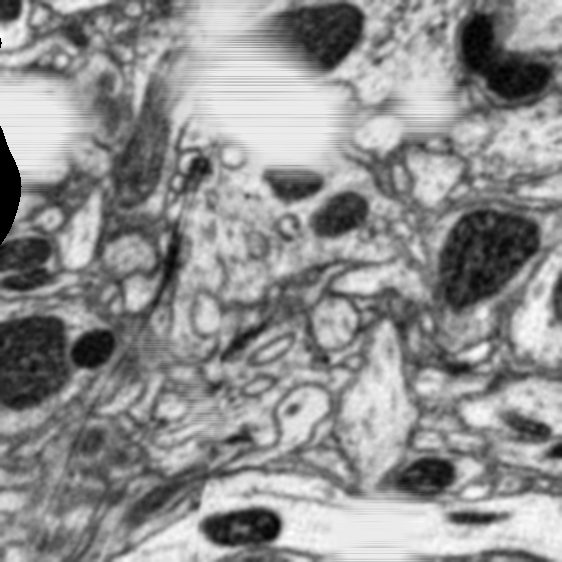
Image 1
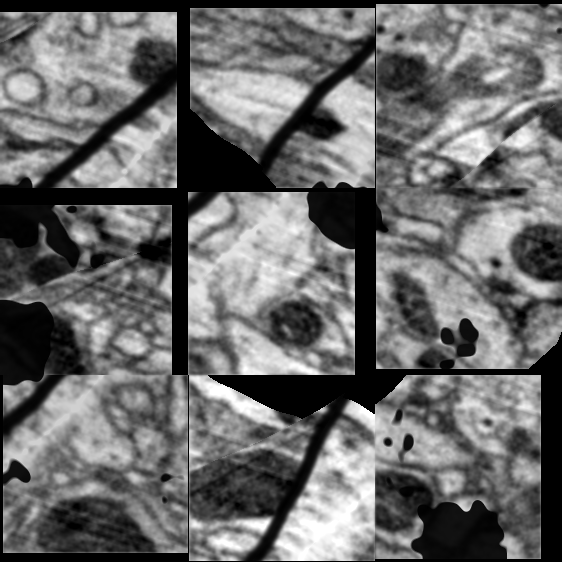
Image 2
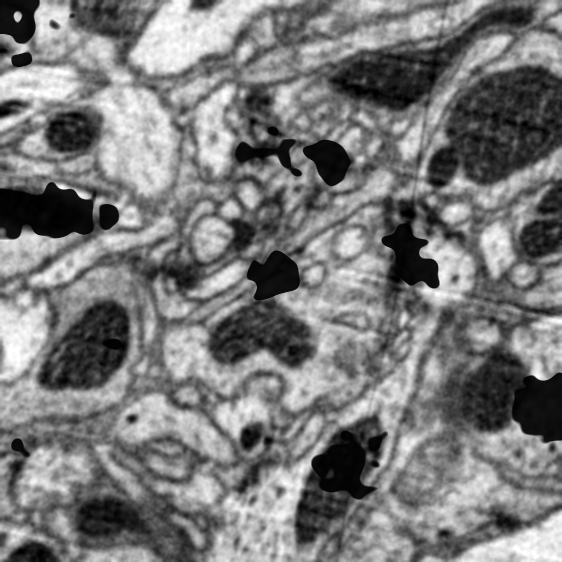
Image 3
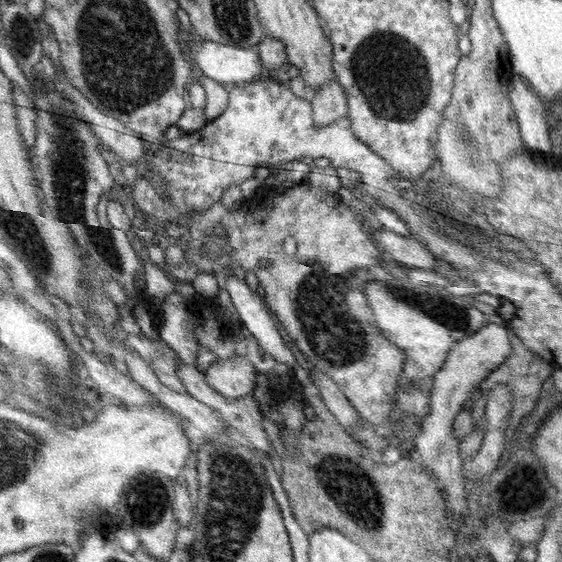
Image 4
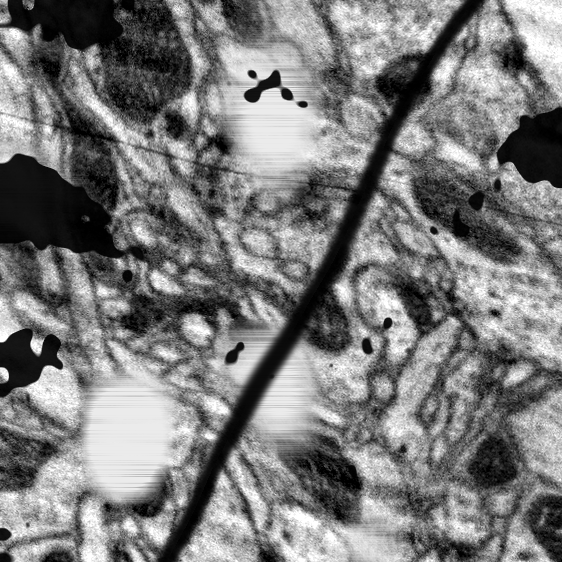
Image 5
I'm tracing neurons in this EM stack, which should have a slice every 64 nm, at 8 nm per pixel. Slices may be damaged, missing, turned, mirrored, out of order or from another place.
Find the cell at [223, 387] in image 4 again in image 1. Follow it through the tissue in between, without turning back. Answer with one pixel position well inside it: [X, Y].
[336, 322]

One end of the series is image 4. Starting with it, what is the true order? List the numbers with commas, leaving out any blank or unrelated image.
4, 5, 3, 2, 1

